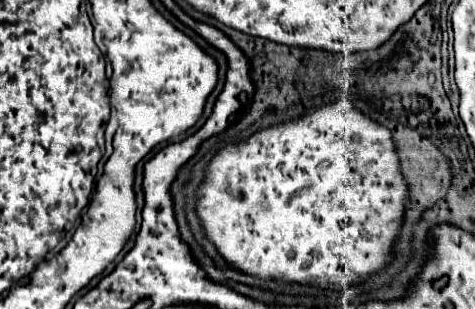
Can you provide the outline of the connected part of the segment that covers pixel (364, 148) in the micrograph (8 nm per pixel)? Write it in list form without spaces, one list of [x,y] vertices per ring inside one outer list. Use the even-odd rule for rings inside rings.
[[[339,100],[333,104],[327,104],[321,110],[313,110],[305,114],[303,118],[295,122],[285,122],[275,128],[261,130],[253,134],[251,138],[243,140],[241,144],[225,146],[219,150],[219,154],[211,160],[207,168],[205,184],[199,188],[199,204],[197,212],[203,220],[205,232],[211,238],[211,242],[219,248],[223,258],[241,270],[247,270],[249,274],[257,276],[273,276],[273,274],[291,274],[291,278],[333,278],[333,276],[357,276],[365,278],[373,270],[379,270],[387,262],[387,242],[393,242],[397,236],[397,230],[403,220],[403,208],[407,202],[407,184],[399,172],[399,158],[393,148],[391,132],[371,118],[363,116],[359,110],[353,108],[349,100]]]

